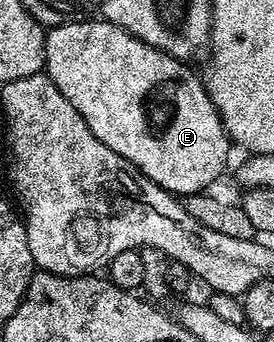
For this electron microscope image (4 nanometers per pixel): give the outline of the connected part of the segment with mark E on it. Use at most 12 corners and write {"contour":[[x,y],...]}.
{"contour":[[66,20],[45,70],[111,152],[178,196],[231,139],[182,59]]}

